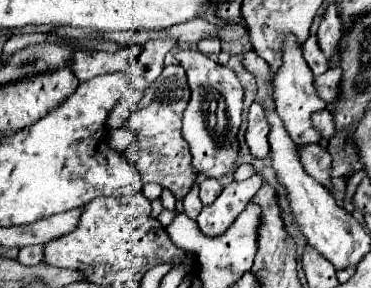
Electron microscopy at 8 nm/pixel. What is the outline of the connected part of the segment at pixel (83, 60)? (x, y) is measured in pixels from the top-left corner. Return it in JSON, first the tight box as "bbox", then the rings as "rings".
{"bbox":[72,44,141,83],"rings":[[[131,44],[130,47],[126,47],[118,53],[106,53],[106,51],[76,53],[76,57],[72,61],[72,73],[78,79],[78,83],[84,83],[84,81],[92,79],[94,75],[126,71],[137,61],[141,52],[141,45]]]}

